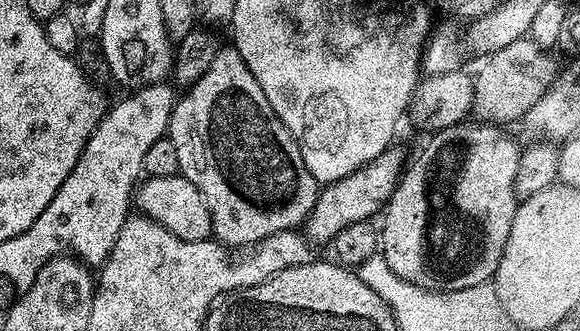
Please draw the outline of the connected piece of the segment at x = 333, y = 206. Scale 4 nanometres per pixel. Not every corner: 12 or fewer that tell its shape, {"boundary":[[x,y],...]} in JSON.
{"boundary":[[390,147],[328,182],[303,226],[313,243],[376,218],[406,164]]}

